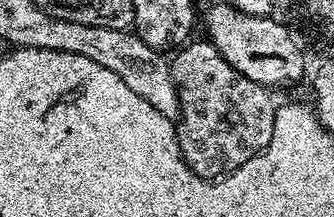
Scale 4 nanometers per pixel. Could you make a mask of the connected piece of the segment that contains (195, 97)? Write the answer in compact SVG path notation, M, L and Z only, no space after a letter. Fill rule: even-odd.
M210 41L195 42L178 48L175 59L170 60L175 88L179 91L175 136L189 169L206 179L217 179L245 165L245 161L269 145L277 103L271 100L268 88L237 73Z

